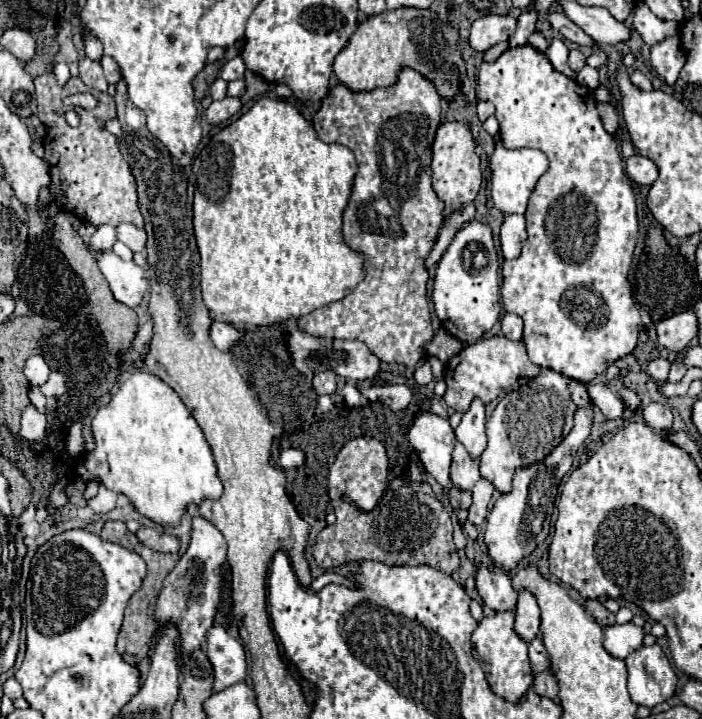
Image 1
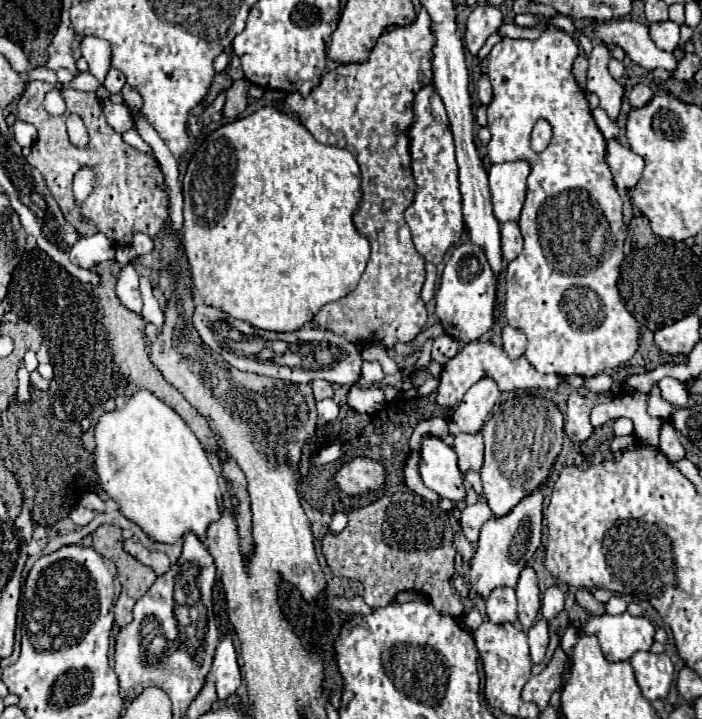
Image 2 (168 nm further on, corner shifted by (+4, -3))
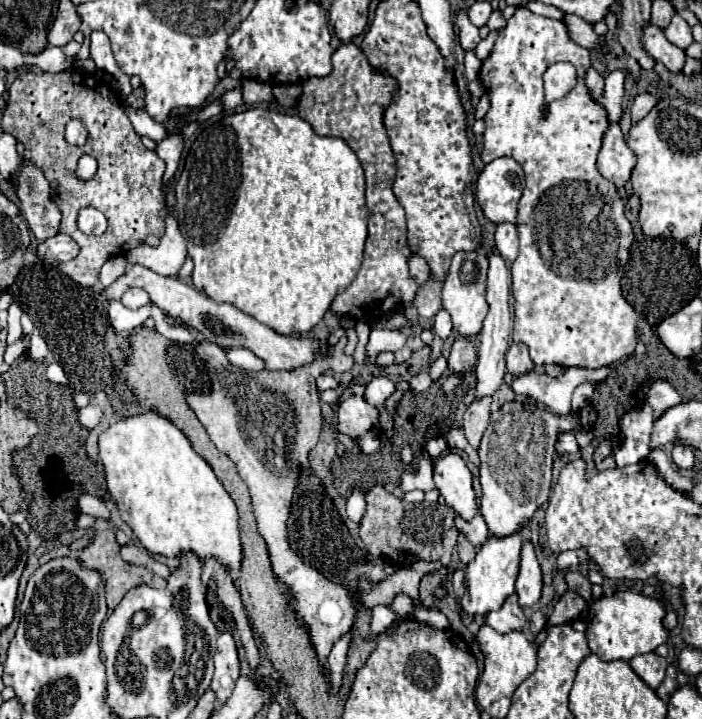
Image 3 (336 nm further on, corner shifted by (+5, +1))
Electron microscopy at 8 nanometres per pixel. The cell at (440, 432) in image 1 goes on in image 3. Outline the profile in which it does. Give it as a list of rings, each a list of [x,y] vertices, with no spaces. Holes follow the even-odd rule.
[[[446,453],[434,463],[434,483],[440,495],[446,499],[446,505],[458,515],[462,515],[466,521],[476,515],[478,505],[472,491],[472,473],[460,455]]]

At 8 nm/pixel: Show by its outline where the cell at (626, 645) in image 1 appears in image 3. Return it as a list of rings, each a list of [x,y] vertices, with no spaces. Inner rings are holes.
[[[620,591],[612,597],[596,599],[586,611],[586,639],[592,653],[602,661],[630,661],[640,653],[650,653],[668,639],[668,631],[662,627],[664,607],[660,601],[644,597],[636,591]]]

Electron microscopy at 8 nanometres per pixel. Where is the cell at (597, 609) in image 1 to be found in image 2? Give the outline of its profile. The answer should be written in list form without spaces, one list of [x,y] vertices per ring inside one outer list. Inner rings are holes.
[[[577,589],[575,601],[577,601],[589,615],[593,615],[593,613],[605,613],[605,605],[599,603],[587,589]]]

